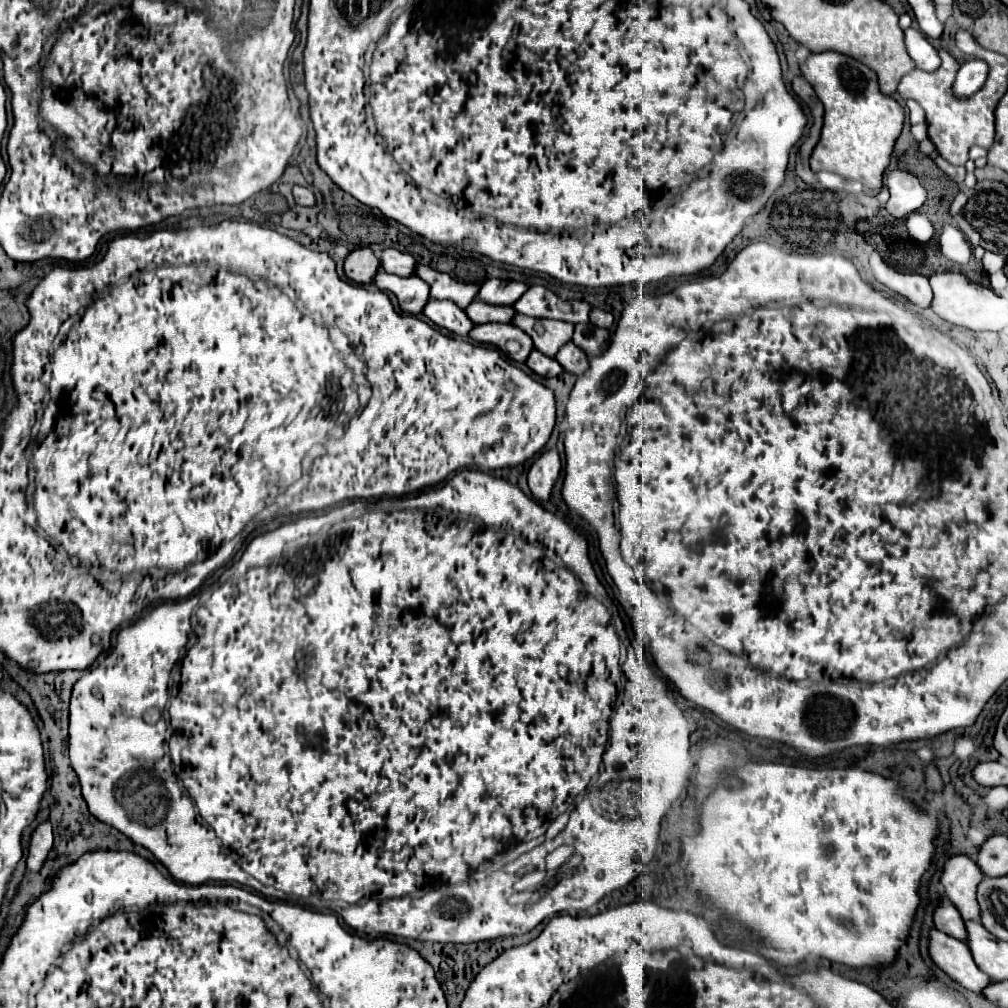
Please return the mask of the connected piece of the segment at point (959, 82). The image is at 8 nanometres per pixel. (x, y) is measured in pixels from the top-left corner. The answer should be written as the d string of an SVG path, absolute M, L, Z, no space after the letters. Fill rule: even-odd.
M968 60L960 66L956 80L954 80L954 96L956 98L970 98L970 94L976 94L988 76L988 64L982 60Z

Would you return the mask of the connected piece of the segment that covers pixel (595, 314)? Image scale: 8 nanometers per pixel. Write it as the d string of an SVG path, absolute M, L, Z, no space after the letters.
M594 308L594 310L590 312L590 322L592 322L594 326L598 326L598 328L610 328L612 322L614 322L614 318L612 318L610 312L600 310L600 308Z

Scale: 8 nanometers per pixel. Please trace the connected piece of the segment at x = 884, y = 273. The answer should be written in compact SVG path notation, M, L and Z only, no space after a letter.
M872 252L870 268L872 268L872 274L878 282L882 282L890 290L898 292L900 296L904 296L910 304L920 306L920 308L930 308L934 294L930 290L930 282L926 276L922 276L922 274L900 274L894 268L886 266L884 260L878 256L878 252Z

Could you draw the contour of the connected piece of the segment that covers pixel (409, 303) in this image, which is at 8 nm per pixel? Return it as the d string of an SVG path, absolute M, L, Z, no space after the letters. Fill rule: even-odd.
M380 270L374 278L374 284L380 290L390 290L392 294L396 294L400 308L408 314L420 314L430 300L430 286L426 286L426 282L422 282L422 278L418 276L402 278Z

